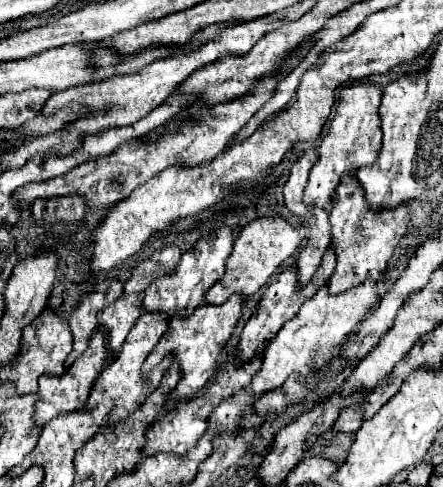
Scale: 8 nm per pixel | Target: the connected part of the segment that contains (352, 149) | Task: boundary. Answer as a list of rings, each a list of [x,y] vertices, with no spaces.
[[[354,83],[340,91],[336,115],[330,123],[328,135],[320,143],[320,149],[318,149],[320,157],[312,167],[308,185],[304,189],[306,205],[330,209],[332,207],[330,195],[336,191],[342,175],[346,171],[356,171],[368,163],[374,163],[380,141],[382,141],[380,115],[378,115],[380,101],[382,101],[382,87],[376,87],[372,83]]]

